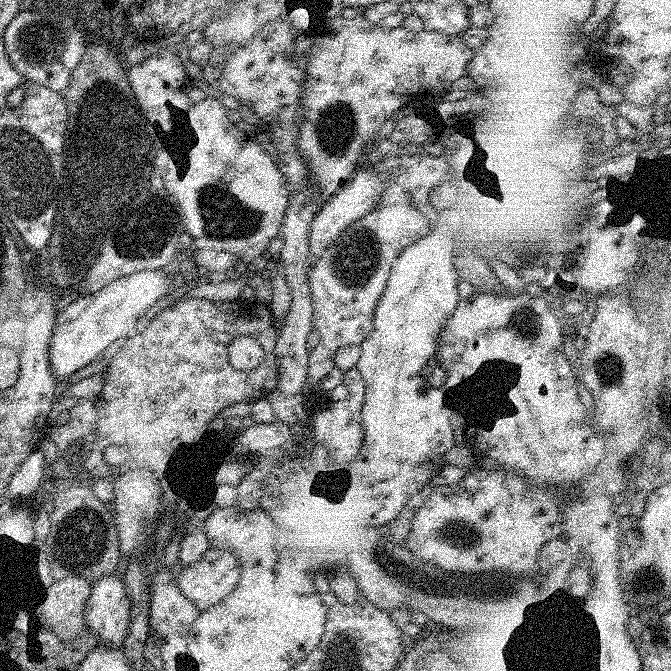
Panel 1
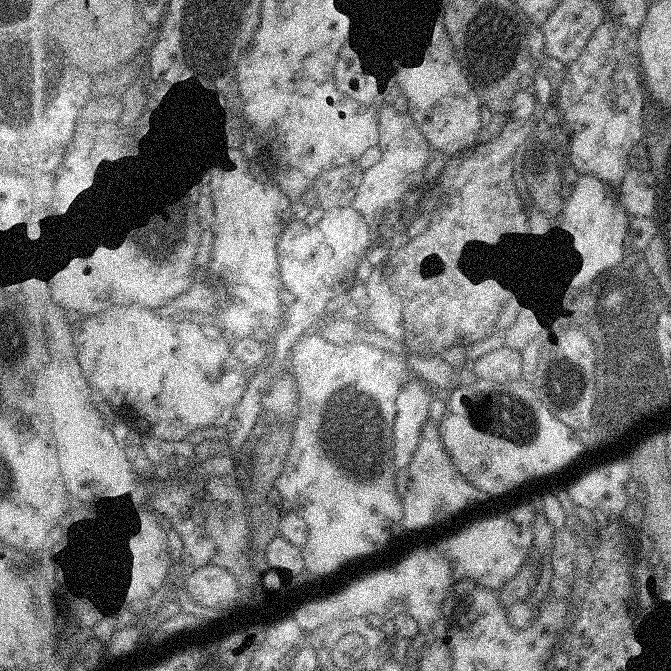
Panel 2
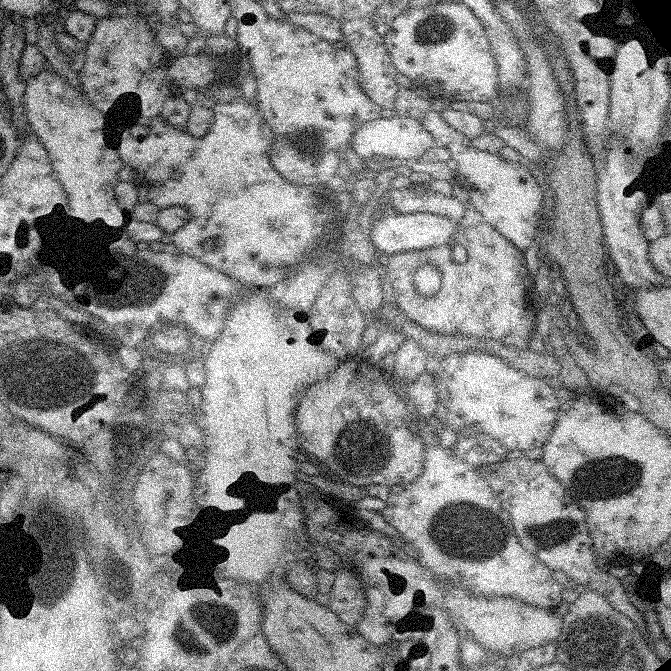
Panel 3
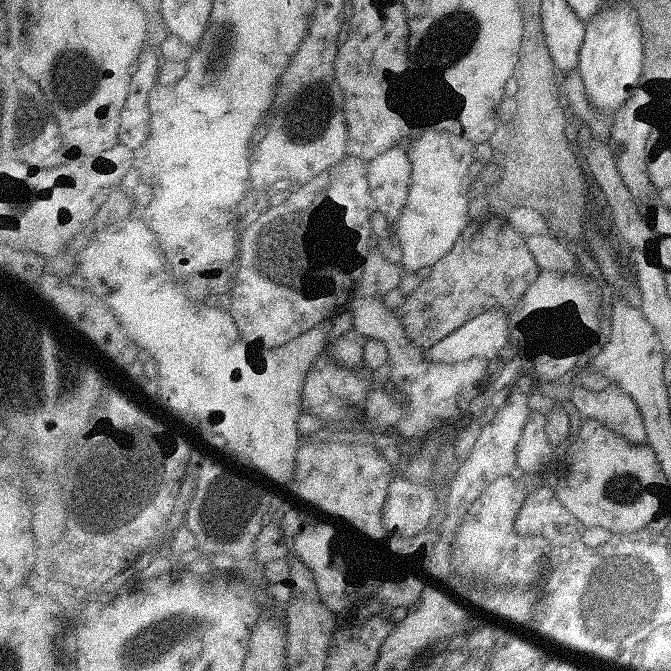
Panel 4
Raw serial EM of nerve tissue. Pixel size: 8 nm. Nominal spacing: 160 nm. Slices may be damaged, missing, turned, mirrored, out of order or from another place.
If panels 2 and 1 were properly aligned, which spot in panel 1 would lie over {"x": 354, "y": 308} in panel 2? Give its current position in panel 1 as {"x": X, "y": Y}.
{"x": 309, "y": 364}

